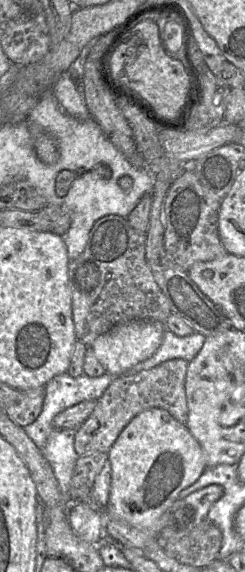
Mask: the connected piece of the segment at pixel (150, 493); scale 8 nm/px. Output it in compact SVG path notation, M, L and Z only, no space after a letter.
M149 408L136 415L122 430L108 451L111 465L109 501L104 507L107 518L124 521L157 537L159 520L178 499L179 493L193 484L207 465L202 448L187 426L162 408Z

